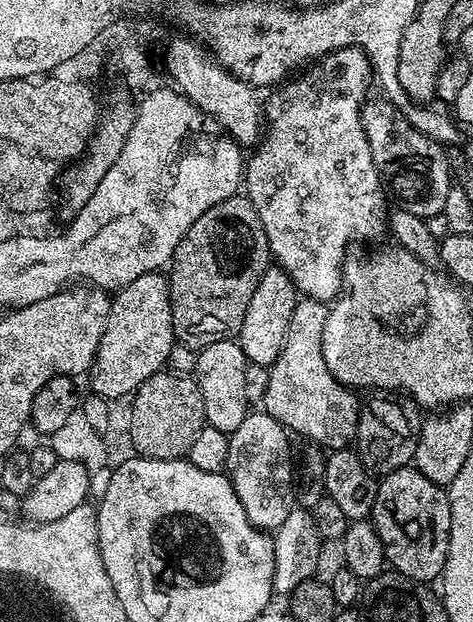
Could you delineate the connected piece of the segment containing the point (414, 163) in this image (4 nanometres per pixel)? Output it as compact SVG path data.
M385 98L367 99L362 105L362 129L366 131L368 146L372 150L372 162L381 176L383 185L388 189L389 195L399 200L397 202L408 213L423 218L441 216L444 210L444 201L448 198L448 190L452 187L450 162L447 149L437 144L432 138L420 134L406 120L406 117Z

